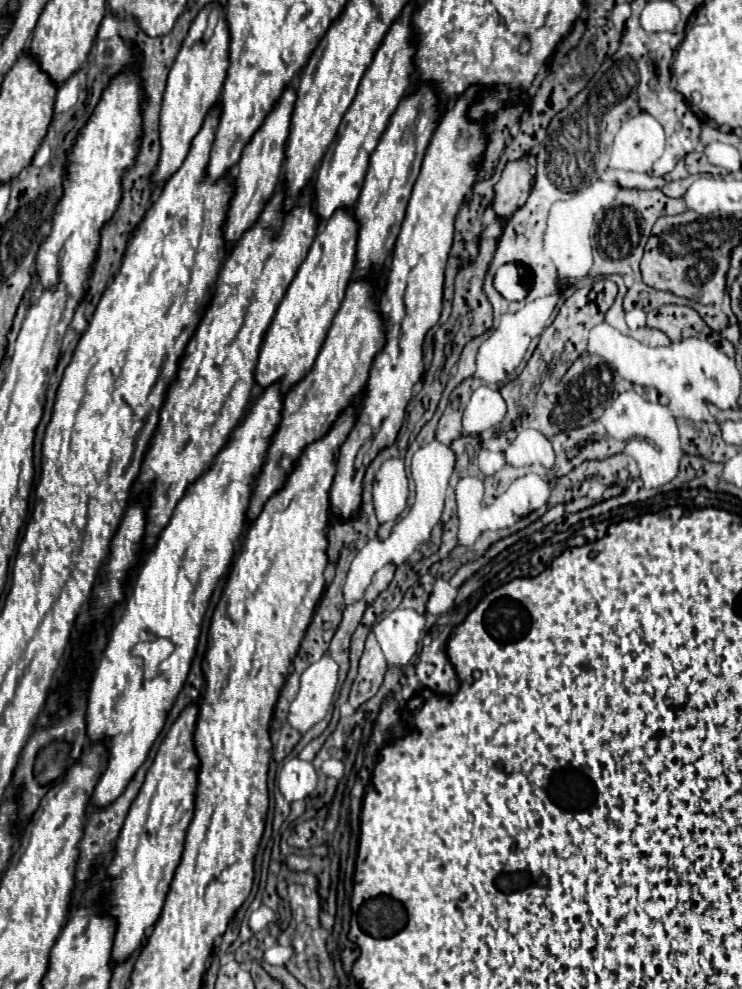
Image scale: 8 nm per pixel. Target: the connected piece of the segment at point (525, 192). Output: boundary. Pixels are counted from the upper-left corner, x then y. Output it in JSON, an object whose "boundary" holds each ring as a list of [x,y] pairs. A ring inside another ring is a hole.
{"boundary":[[[522,158],[516,162],[508,162],[500,182],[494,186],[492,208],[498,218],[510,218],[518,208],[524,206],[526,198],[532,190],[532,174],[530,164]]]}

